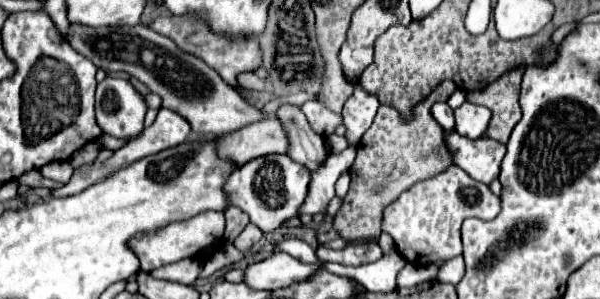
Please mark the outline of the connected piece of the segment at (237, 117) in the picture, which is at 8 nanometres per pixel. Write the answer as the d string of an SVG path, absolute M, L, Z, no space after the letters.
M71 23L67 43L83 57L89 57L99 69L117 69L137 77L151 89L151 93L157 93L163 99L163 107L185 117L195 133L219 137L233 133L243 125L265 119L259 109L245 103L241 95L231 85L227 85L211 67L203 65L203 61L191 57L189 53L183 53L169 37L163 37L145 25L95 29Z

